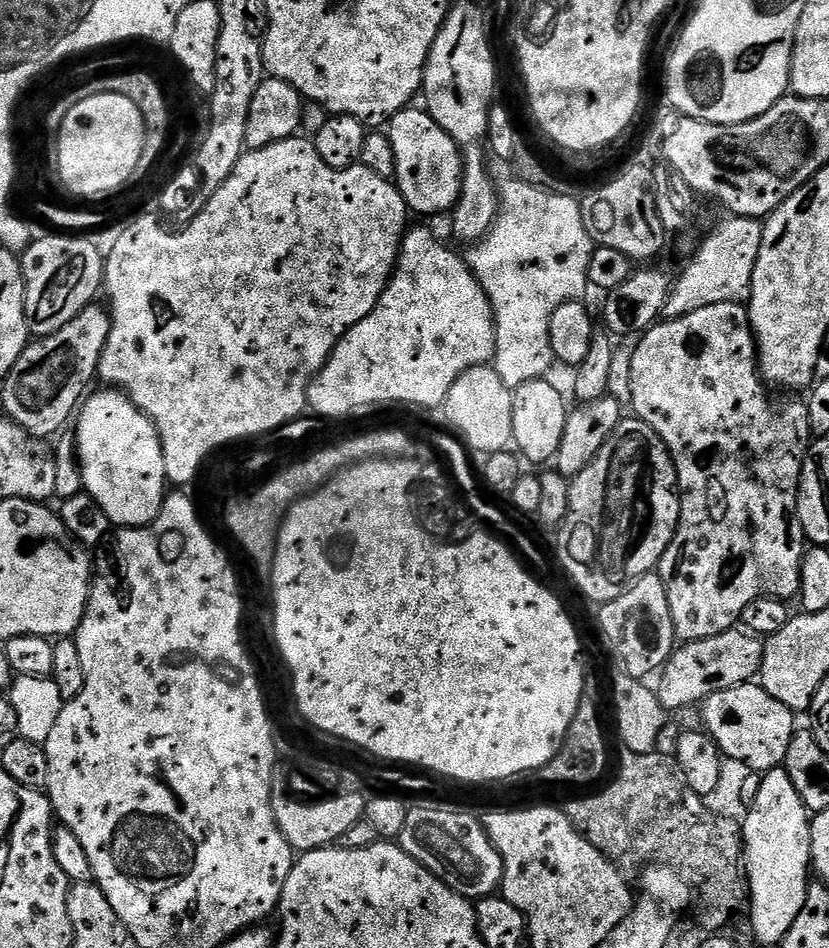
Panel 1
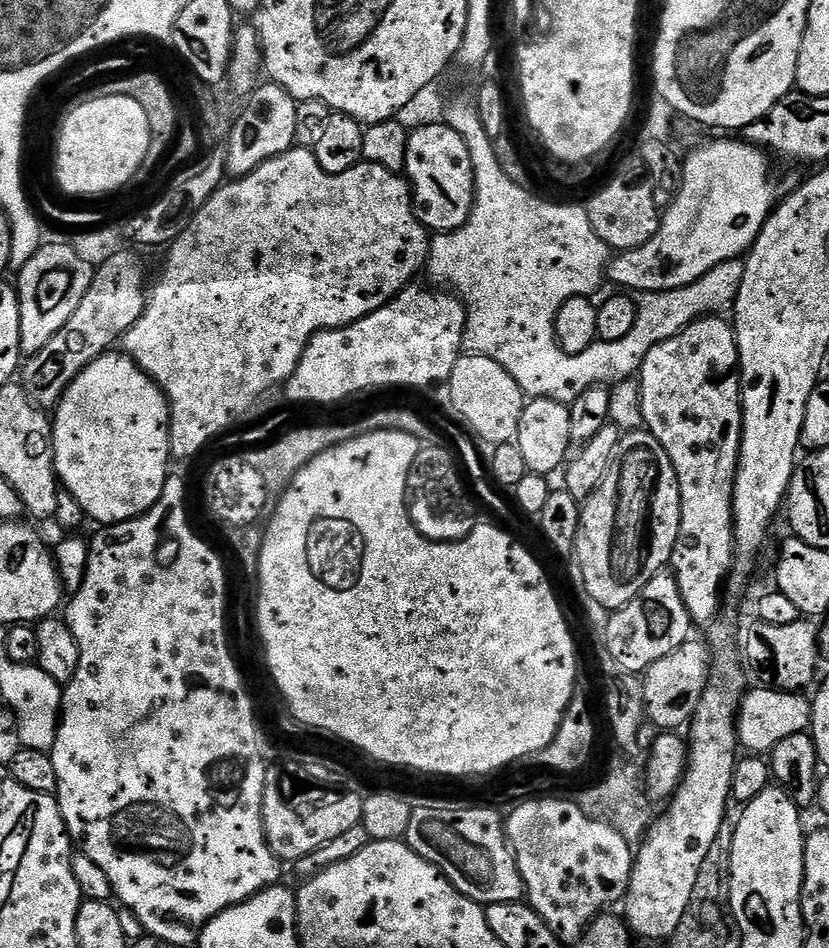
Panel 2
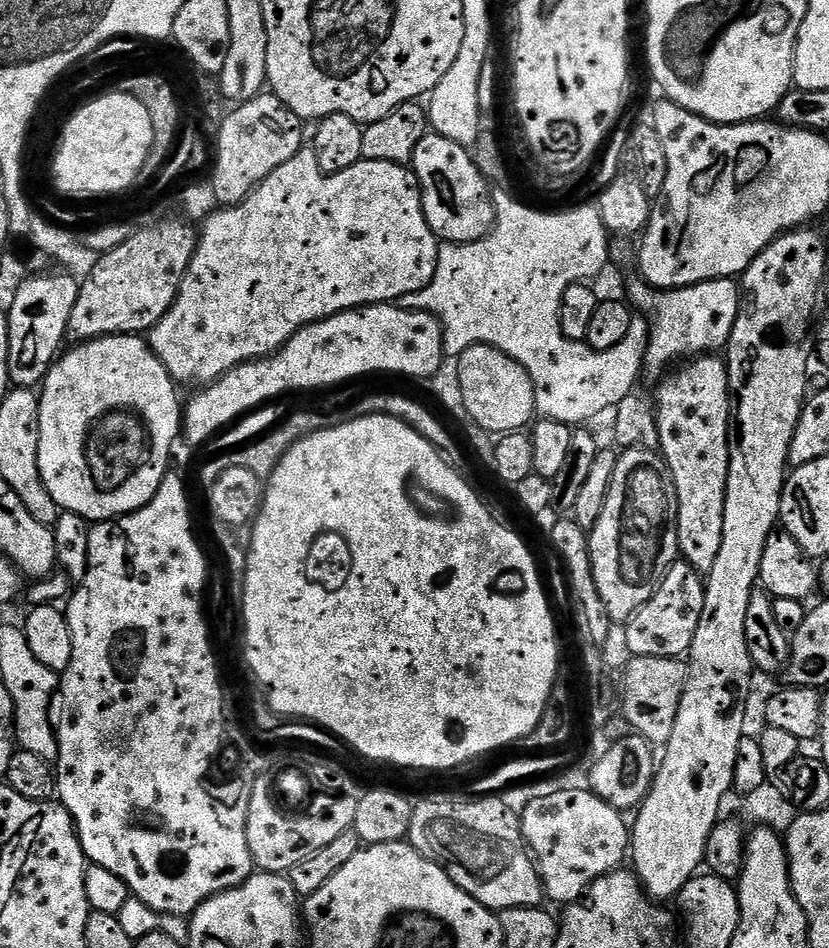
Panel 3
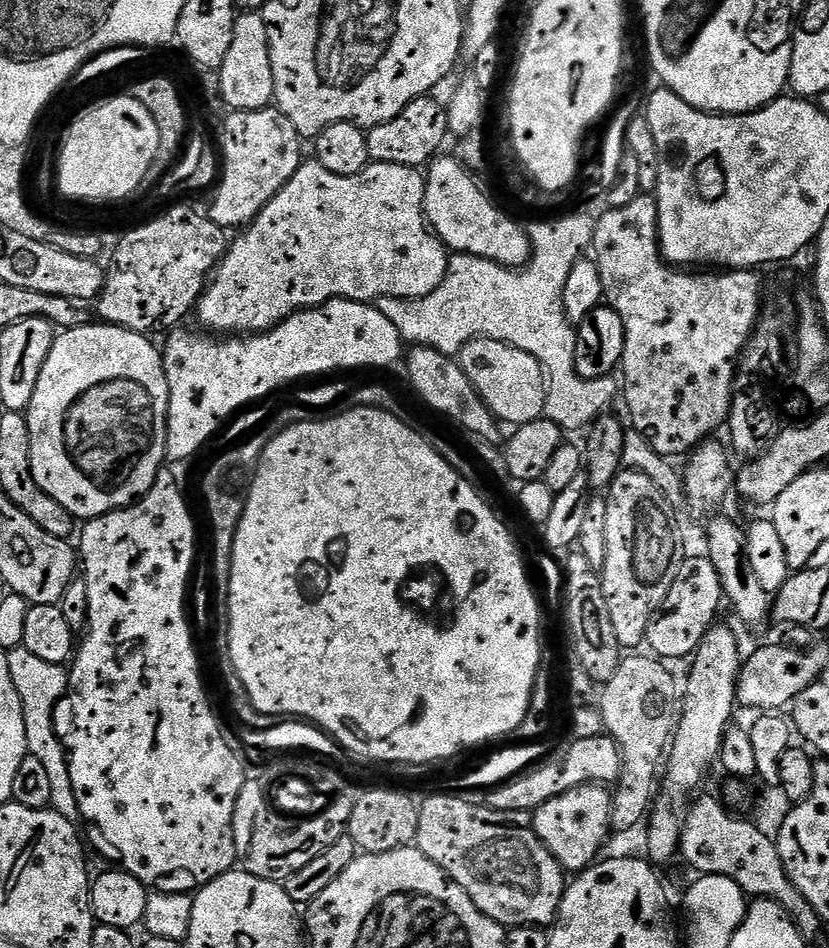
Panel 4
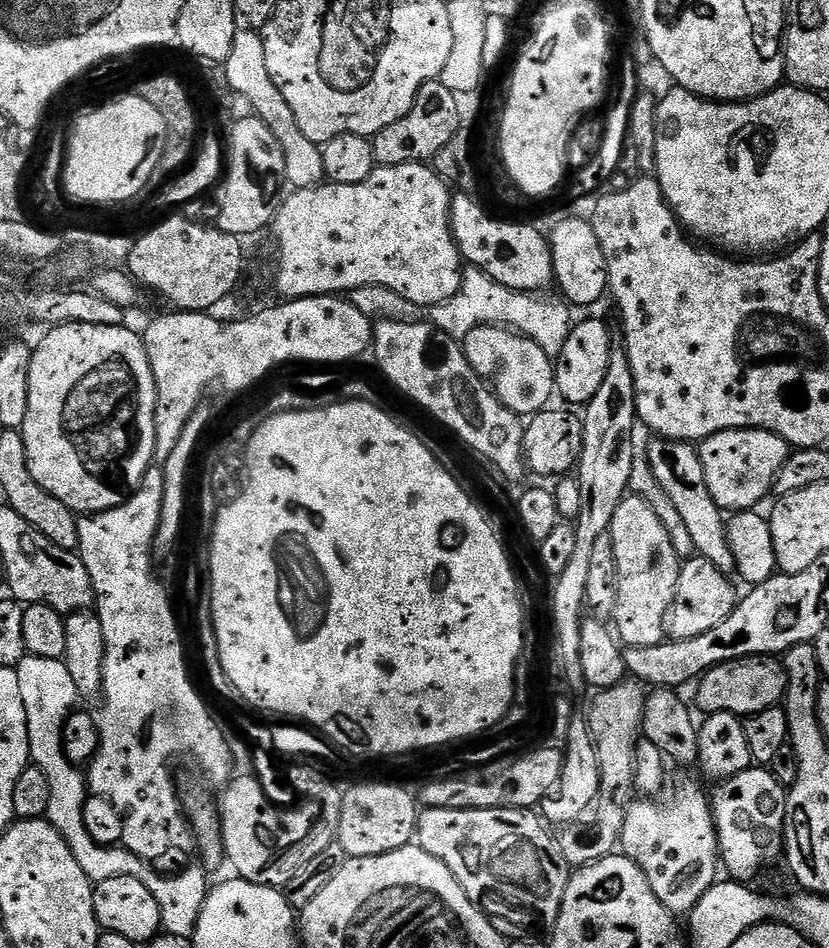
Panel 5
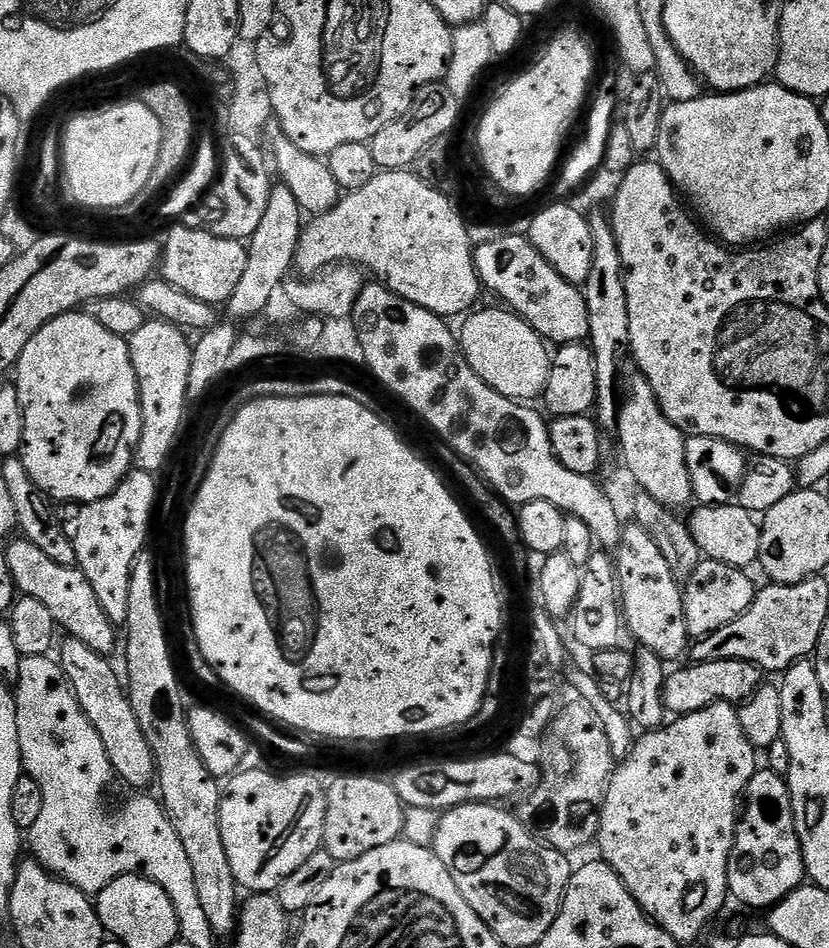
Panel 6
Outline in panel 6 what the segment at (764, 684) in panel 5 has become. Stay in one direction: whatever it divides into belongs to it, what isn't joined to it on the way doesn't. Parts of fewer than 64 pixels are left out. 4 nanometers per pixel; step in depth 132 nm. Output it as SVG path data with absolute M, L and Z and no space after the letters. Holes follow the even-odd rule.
M715 660L714 662L692 662L689 668L680 668L677 672L669 671L664 682L664 706L673 717L694 714L711 704L730 703L739 705L751 698L762 683L762 670L756 664L745 660Z

